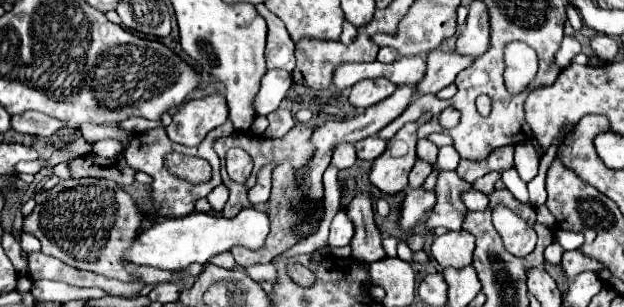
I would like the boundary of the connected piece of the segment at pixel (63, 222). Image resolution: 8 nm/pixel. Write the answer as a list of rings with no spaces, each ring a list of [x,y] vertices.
[[[67,179],[37,197],[33,213],[23,219],[23,231],[41,241],[43,253],[61,259],[75,269],[87,269],[121,281],[141,277],[145,283],[163,283],[177,279],[169,271],[137,267],[135,263],[123,261],[127,241],[135,239],[141,219],[143,215],[133,199],[117,183],[107,179]]]

